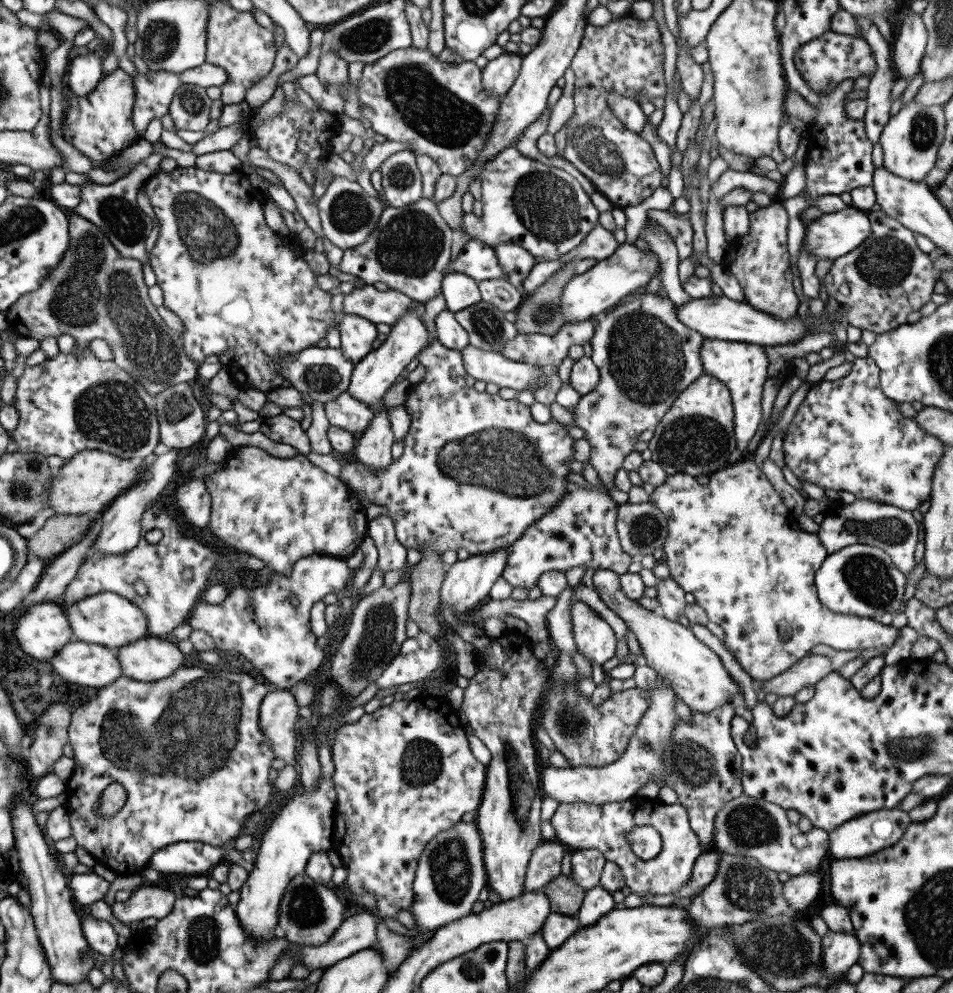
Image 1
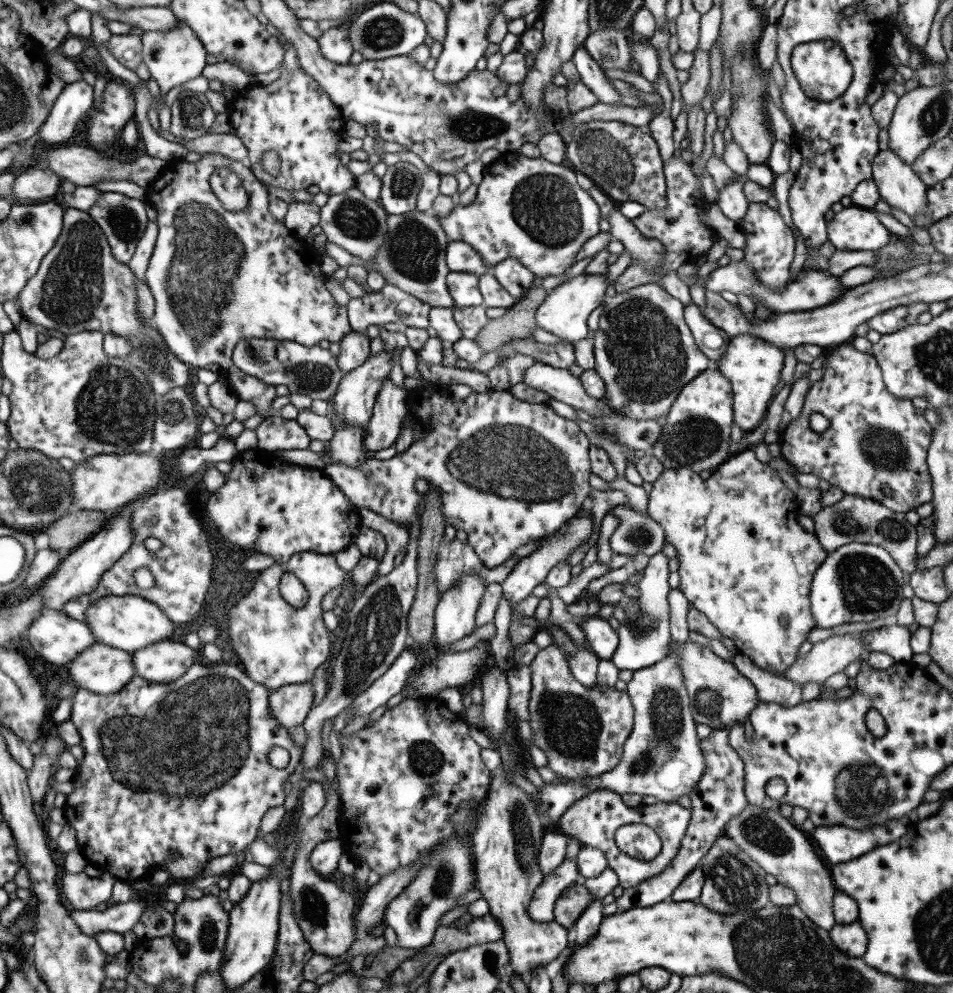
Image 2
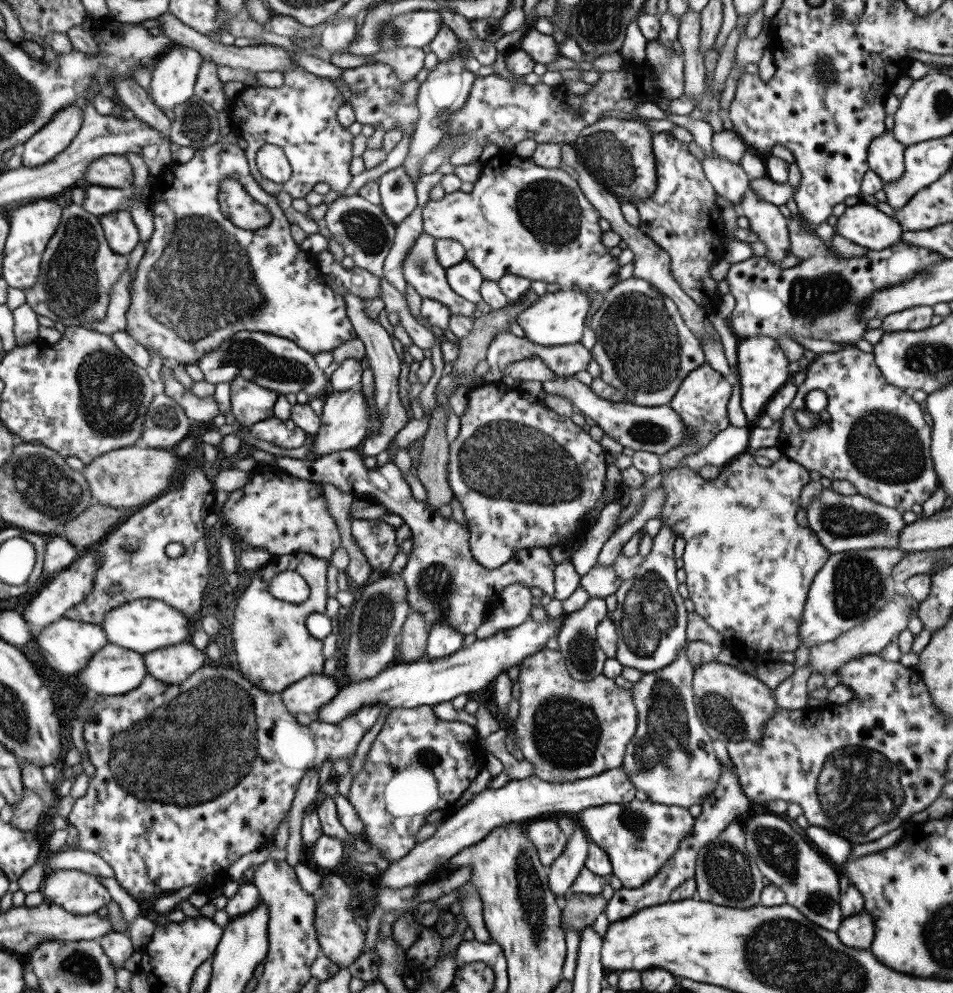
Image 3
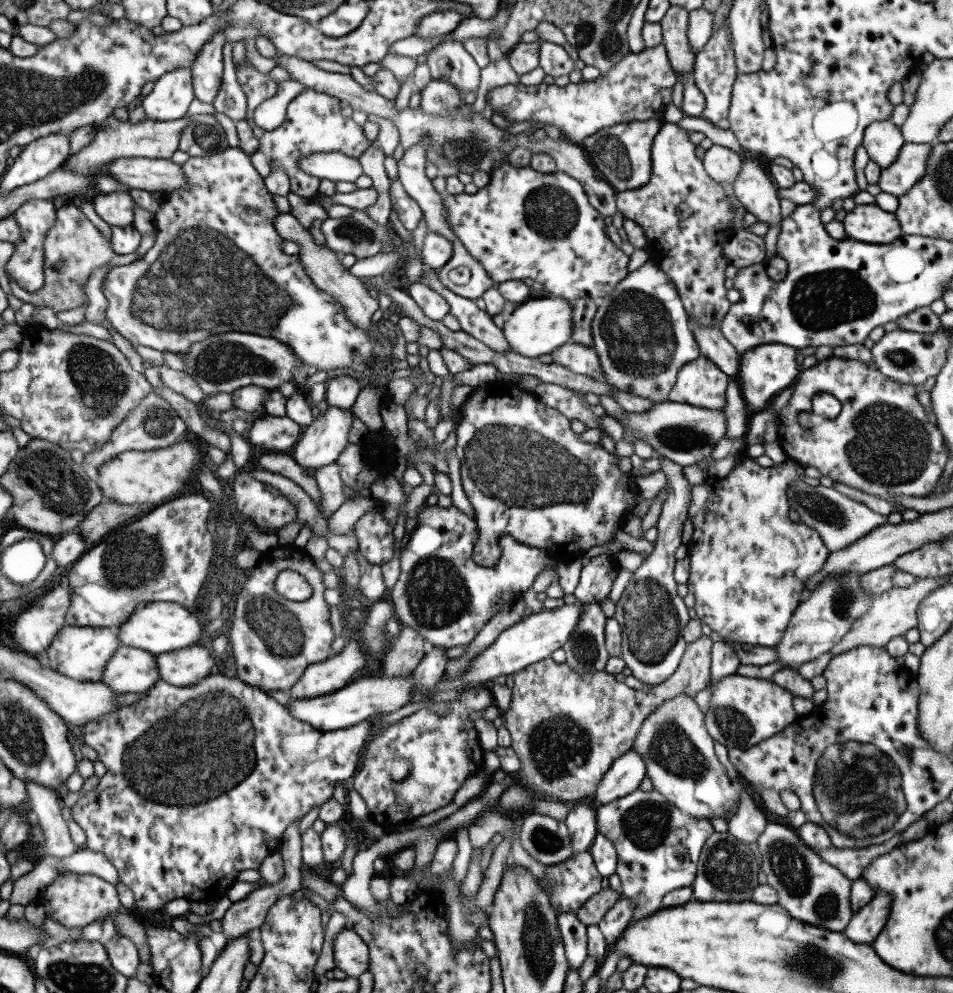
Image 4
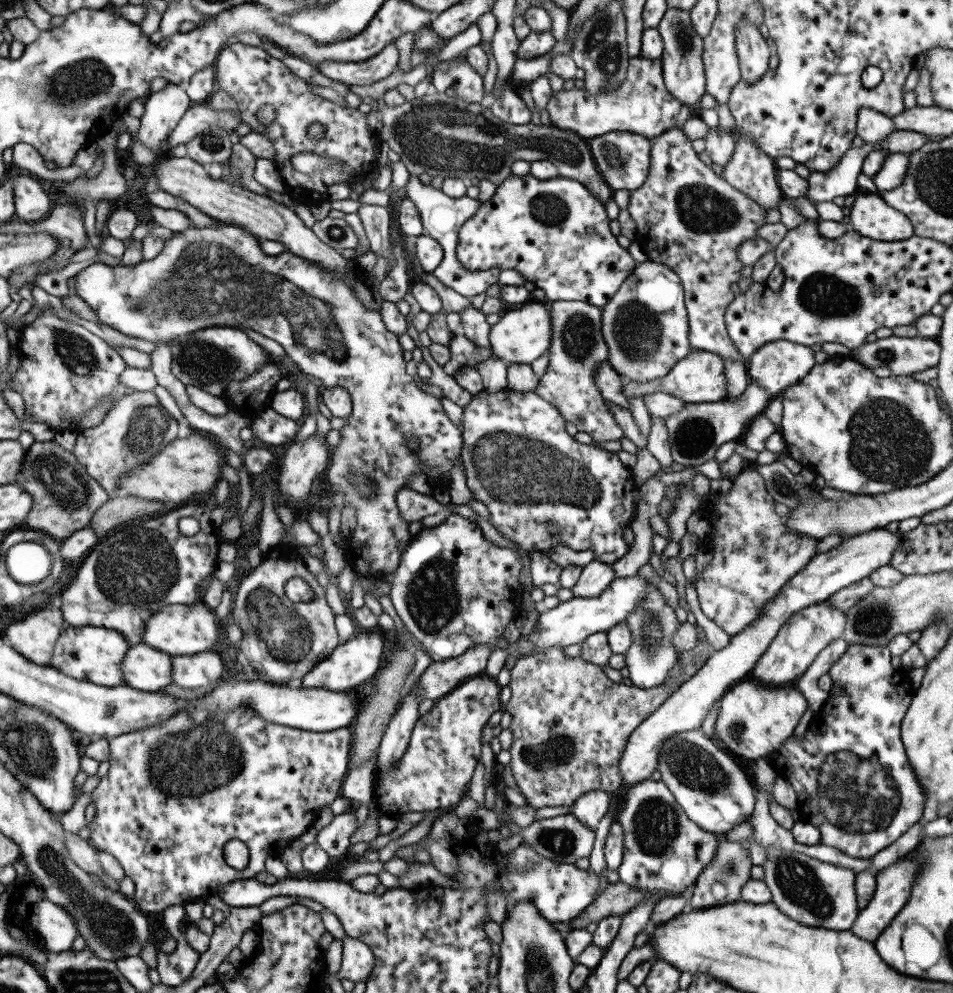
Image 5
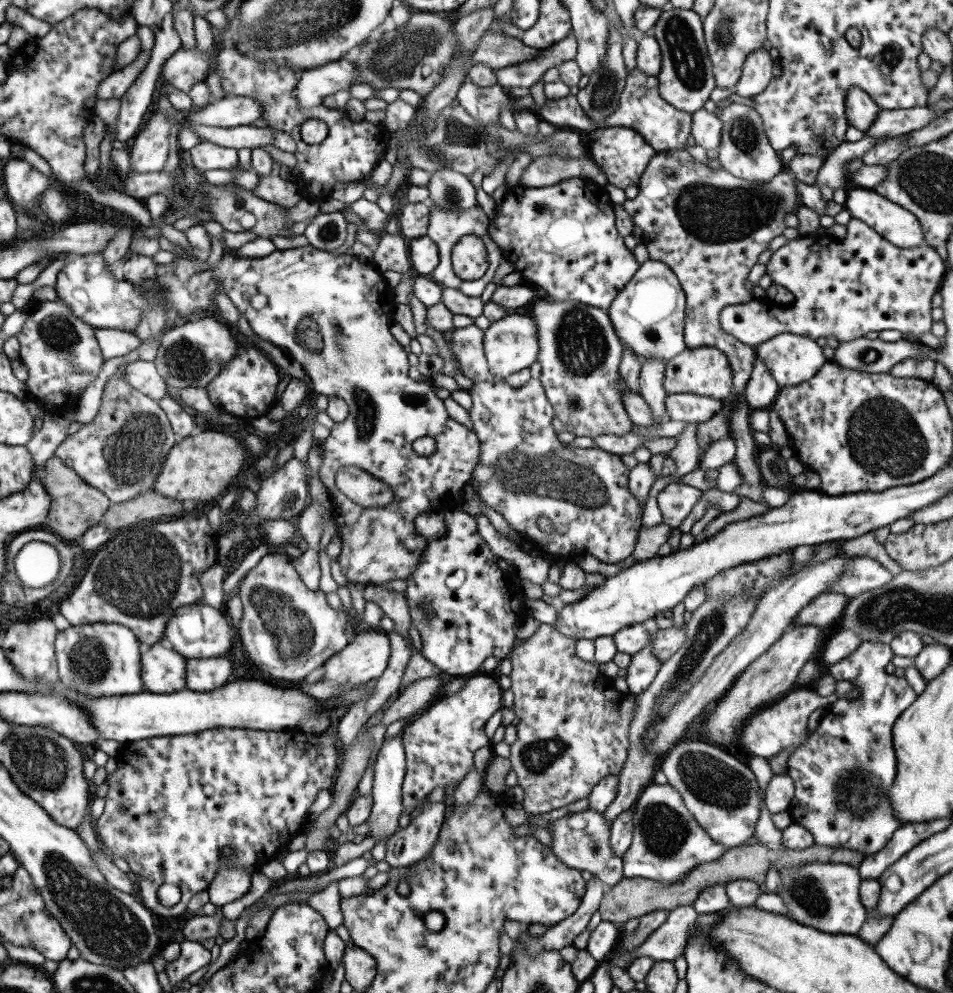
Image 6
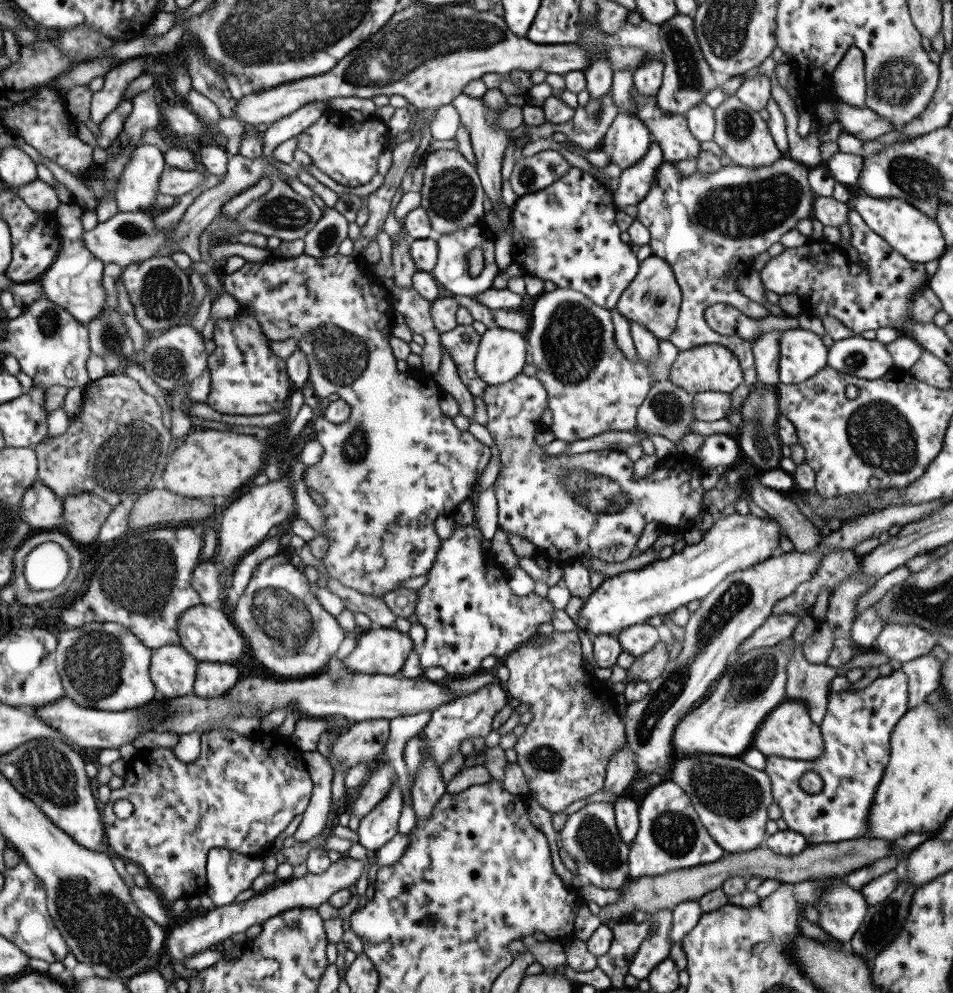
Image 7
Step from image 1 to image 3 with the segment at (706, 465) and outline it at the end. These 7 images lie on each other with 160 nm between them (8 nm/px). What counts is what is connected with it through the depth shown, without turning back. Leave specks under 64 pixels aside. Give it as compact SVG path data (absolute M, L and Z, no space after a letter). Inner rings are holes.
M705 362L687 373L668 405L678 414L679 420L682 420L685 428L690 432L690 437L684 443L670 448L665 454L659 455L661 471L677 467L686 456L707 446L718 432L730 425L727 420L725 405L731 394L731 385L731 379L713 370Z

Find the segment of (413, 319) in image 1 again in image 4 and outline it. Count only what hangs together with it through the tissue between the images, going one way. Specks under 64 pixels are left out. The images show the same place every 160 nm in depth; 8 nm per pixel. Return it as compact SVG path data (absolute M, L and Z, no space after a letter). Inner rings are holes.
M328 405L300 434L291 458L305 472L335 463L339 453L348 444L347 432L353 417L350 409Z

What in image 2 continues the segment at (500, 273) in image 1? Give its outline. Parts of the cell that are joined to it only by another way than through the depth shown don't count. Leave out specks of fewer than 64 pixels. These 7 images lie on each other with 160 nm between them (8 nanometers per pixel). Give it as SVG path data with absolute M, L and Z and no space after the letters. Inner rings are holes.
M448 241L444 259L450 271L468 272L478 277L490 272L481 255L466 242Z

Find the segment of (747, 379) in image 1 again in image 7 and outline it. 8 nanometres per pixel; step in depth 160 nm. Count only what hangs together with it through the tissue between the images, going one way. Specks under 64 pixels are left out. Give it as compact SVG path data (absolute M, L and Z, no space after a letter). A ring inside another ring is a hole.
M800 328L784 330L778 338L778 382L806 381L826 365L827 348L820 337Z

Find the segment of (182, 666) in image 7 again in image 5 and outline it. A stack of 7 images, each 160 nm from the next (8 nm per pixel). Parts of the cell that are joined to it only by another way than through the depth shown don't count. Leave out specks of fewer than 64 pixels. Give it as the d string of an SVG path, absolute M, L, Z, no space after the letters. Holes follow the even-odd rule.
M142 642L129 645L121 660L124 684L135 690L155 692L171 684L171 655Z

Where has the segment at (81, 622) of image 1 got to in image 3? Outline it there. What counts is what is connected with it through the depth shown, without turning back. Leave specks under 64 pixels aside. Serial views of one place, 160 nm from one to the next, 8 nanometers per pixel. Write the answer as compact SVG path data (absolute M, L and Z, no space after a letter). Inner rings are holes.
M137 599L115 606L103 615L99 625L108 643L143 655L163 647L183 643L189 638L185 615L163 601L155 599Z

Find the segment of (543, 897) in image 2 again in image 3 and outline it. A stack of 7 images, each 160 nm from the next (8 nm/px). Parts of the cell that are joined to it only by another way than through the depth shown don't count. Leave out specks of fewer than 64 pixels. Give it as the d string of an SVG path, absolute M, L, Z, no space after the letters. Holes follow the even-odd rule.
M576 826L572 835L567 837L562 853L548 866L547 886L554 896L568 894L571 883L584 867L588 844L586 834Z

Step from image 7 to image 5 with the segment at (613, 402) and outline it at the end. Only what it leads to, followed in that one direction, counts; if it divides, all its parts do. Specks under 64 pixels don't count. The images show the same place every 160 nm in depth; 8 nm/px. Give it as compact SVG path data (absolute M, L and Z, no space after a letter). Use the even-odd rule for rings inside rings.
M557 300L547 303L551 315L551 340L548 348L548 365L545 373L538 379L534 393L539 395L545 402L550 402L559 414L564 418L565 422L574 424L579 432L588 434L594 442L609 442L609 440L620 440L623 437L621 428L613 415L605 407L603 398L597 387L594 385L594 370L600 362L607 361L608 350L607 345L603 342L600 333L601 308L591 306L587 302Z

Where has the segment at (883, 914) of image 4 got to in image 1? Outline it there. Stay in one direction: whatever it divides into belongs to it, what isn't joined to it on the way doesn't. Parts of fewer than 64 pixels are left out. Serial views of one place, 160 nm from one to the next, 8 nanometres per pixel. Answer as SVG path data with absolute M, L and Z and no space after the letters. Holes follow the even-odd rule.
M831 932L820 938L822 970L824 974L833 976L845 973L847 969L857 962L859 956L859 943L855 935L849 932Z

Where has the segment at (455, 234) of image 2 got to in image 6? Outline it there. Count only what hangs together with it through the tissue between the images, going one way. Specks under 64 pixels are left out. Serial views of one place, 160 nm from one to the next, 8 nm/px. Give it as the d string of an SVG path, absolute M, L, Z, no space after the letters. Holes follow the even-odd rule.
M571 177L544 187L524 187L523 185L517 184L508 187L501 202L498 205L496 204L495 216L492 220L488 221L488 229L486 231L489 238L497 245L497 248L499 248L503 254L505 260L513 266L513 270L519 273L523 279L529 281L533 287L543 288L547 294L547 298L550 300L576 301L583 305L607 310L613 298L615 298L615 295L625 286L625 283L630 280L638 267L637 262L633 259L633 255L631 255L631 251L623 245L623 237L615 230L612 205L603 186L585 178ZM476 234L459 237L450 252L452 271L466 281L476 281L487 273L486 248Z

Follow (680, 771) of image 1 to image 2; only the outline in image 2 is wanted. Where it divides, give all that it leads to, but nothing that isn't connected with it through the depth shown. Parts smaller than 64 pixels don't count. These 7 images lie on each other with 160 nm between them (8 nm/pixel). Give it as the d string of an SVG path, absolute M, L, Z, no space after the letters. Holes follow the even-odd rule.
M711 729L709 736L698 742L699 752L704 762L703 774L699 777L695 788L688 793L690 819L674 859L661 874L631 888L623 889L621 896L614 900L617 910L648 907L656 902L670 899L673 889L688 872L699 866L702 856L722 835L727 821L744 809L747 804L744 795L744 766L737 753L728 745L727 731L727 729Z

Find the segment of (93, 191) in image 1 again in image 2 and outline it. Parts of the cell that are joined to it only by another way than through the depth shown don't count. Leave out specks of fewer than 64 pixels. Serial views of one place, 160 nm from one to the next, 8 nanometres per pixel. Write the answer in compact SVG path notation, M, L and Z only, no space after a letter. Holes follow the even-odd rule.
M102 191L86 213L102 230L114 259L117 262L127 264L148 223L145 216L145 200L127 198L127 196L116 192Z

